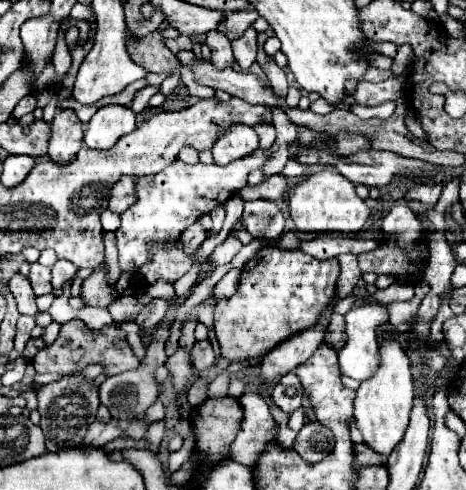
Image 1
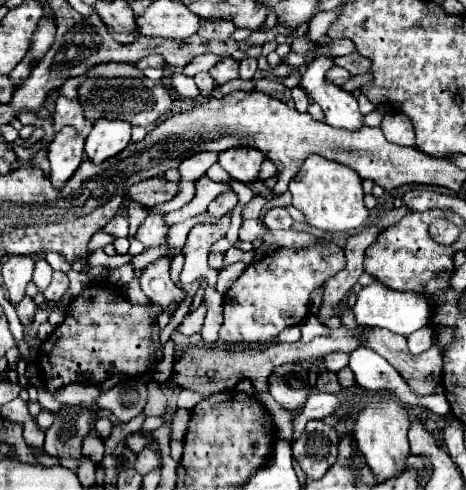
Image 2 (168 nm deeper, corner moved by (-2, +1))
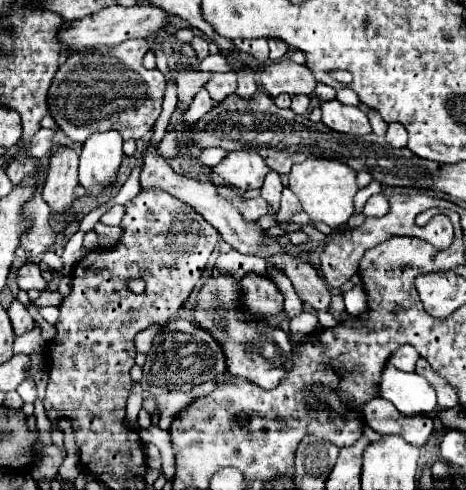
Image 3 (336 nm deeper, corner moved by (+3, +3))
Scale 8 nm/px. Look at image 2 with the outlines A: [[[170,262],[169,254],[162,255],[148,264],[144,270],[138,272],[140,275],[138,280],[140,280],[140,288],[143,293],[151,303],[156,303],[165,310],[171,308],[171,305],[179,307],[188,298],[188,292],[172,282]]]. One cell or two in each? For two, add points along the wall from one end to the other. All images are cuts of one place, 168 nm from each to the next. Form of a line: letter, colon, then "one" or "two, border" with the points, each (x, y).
A: one

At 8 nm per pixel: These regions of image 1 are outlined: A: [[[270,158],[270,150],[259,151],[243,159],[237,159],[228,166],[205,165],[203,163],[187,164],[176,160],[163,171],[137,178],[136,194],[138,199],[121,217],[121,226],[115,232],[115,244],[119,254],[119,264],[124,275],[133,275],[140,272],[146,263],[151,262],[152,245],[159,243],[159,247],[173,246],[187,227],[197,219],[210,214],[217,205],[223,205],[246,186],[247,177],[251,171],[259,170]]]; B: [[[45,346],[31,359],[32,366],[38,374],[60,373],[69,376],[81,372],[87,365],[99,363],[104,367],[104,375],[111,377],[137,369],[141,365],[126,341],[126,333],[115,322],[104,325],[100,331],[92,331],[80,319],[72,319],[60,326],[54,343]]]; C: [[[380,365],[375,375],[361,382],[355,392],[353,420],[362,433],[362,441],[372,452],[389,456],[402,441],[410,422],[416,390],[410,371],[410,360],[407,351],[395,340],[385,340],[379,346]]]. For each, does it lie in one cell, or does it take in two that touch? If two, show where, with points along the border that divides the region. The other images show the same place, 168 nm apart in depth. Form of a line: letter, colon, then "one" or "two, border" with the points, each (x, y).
A: one
B: one
C: one

